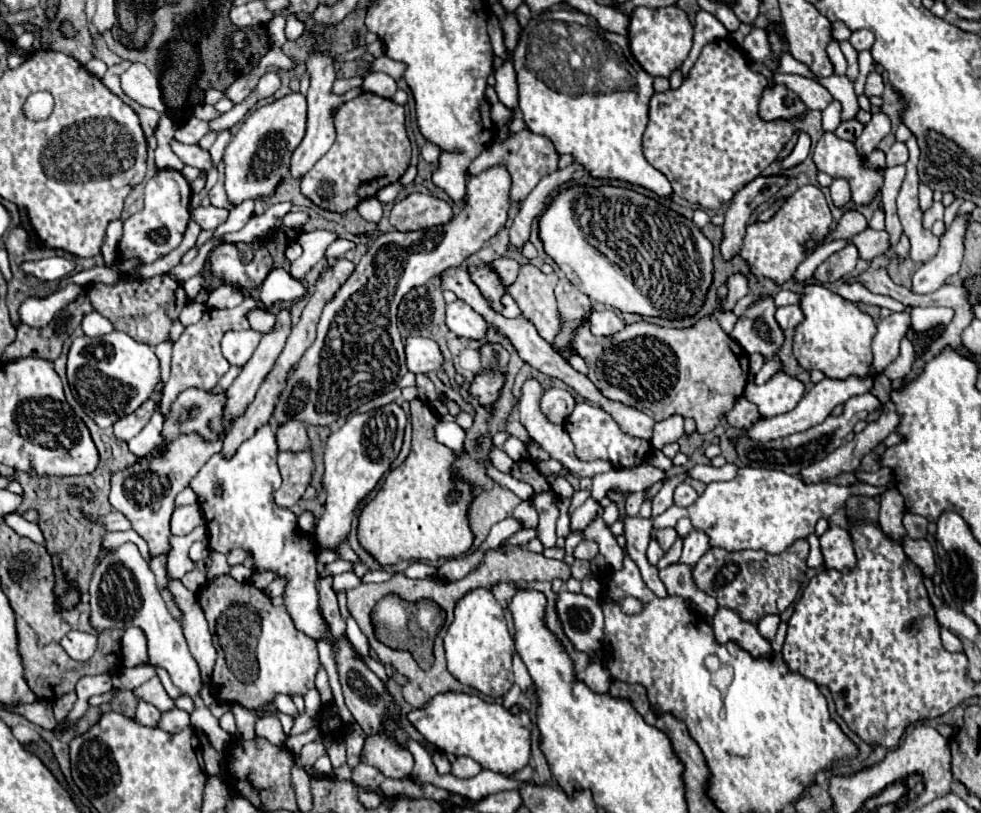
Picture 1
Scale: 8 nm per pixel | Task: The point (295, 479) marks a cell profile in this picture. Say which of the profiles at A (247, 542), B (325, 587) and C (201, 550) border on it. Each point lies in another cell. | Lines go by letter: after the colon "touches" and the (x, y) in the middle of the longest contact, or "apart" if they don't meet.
A: touches (280, 485)
B: apart
C: apart

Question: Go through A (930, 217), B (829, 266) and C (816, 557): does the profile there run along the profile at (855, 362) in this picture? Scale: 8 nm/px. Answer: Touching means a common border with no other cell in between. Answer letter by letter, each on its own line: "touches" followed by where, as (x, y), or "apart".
A: apart
B: touches (818, 282)
C: apart

